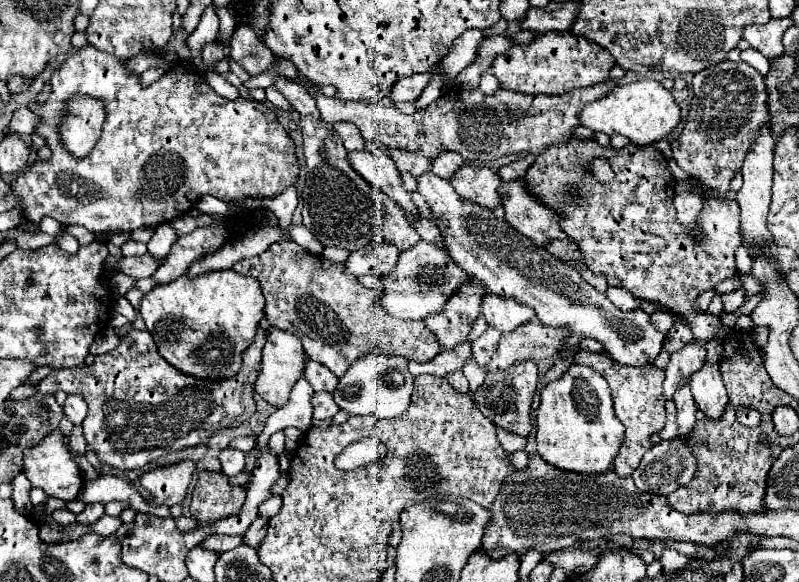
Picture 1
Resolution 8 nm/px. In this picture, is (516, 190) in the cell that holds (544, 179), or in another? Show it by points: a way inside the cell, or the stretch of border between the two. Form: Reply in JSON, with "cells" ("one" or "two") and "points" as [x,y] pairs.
{"cells":"two","points":[[523,180],[528,188],[528,193],[539,198],[539,202],[542,202],[542,205],[549,206],[550,209],[553,209],[558,214],[563,231]]}

